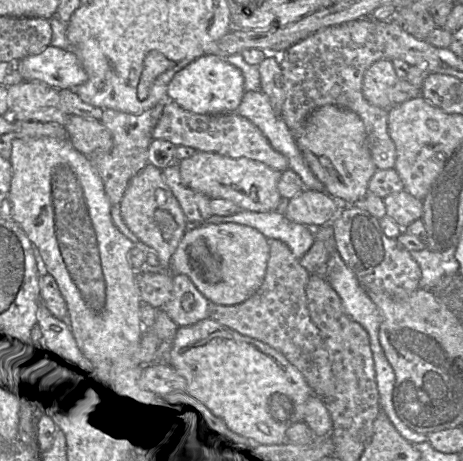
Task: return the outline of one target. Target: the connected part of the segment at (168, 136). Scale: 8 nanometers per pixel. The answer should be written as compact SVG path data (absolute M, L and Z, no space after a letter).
M167 101L153 131L153 139L163 139L177 146L194 148L197 152L211 152L238 159L259 161L270 168L283 172L288 168L284 155L277 152L262 131L247 118L236 112L228 114L197 114L185 110L176 102Z

